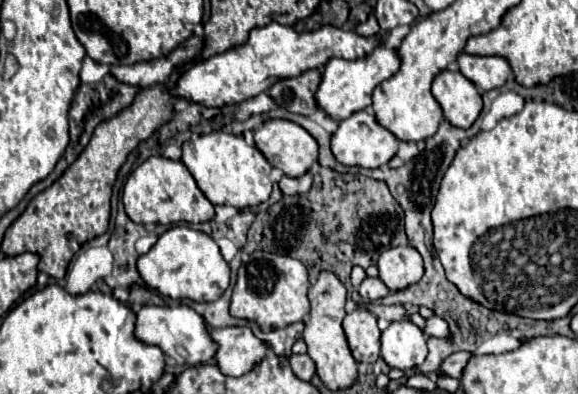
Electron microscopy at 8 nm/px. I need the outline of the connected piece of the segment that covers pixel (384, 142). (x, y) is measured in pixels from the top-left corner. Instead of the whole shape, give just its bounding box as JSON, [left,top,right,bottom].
[331,109,401,169]

